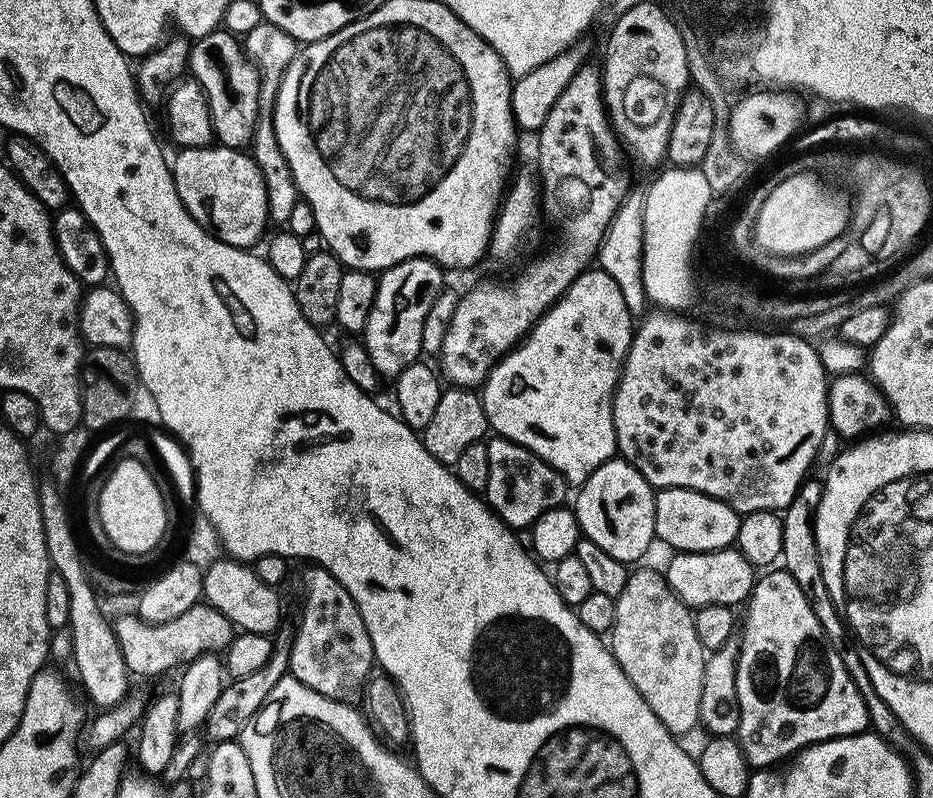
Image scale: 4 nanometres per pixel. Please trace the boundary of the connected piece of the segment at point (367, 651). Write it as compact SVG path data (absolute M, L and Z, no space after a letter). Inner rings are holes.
M319 566L311 570L313 572L308 576L308 597L304 600L304 613L298 621L290 654L290 674L326 698L343 704L359 705L373 675L376 659L366 622L362 622L362 614L354 598L346 594L346 586L342 586L334 574Z

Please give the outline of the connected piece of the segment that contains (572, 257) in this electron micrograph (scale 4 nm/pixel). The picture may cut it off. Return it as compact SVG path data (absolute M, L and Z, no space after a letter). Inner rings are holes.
M593 66L582 67L578 70L578 74L574 74L574 78L570 78L570 86L566 86L566 90L562 90L562 94L558 97L558 102L554 102L554 106L550 109L550 114L546 117L546 122L542 122L539 133L535 137L535 140L537 139L536 164L540 167L540 172L538 171L538 183L542 189L542 208L545 213L548 211L549 218L556 223L556 228L560 231L560 241L558 241L549 252L544 252L537 260L530 261L513 280L484 280L481 284L474 285L465 296L463 293L463 295L457 299L456 305L454 306L454 318L450 318L450 326L446 330L446 338L442 338L442 346L438 353L438 359L440 359L440 364L438 363L439 375L443 377L449 385L473 390L479 389L481 385L483 385L484 379L488 377L488 371L496 365L496 361L499 360L500 357L505 356L506 353L511 352L512 349L532 331L532 327L540 321L541 316L564 295L564 291L566 291L582 273L589 271L591 264L588 263L590 263L591 260L593 263L593 261L597 259L600 245L604 240L604 235L607 233L611 220L614 219L616 211L620 208L620 204L623 203L625 196L630 192L627 174L624 172L608 172L606 166L612 165L613 162L618 161L620 158L619 154L615 152L618 146L618 137L616 133L612 131L612 125L608 118L608 109L604 106L604 81L602 79L601 69L599 67L592 67ZM600 148L604 148L604 162L606 165L600 161Z

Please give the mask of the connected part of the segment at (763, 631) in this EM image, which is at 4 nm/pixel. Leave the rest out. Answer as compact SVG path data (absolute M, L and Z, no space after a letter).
M776 570L765 571L761 575L765 576L761 580L759 577L752 585L752 595L746 601L748 613L742 616L741 650L736 660L740 721L734 736L745 761L756 770L771 769L812 744L837 740L840 736L856 736L870 728L866 702L862 702L862 694L858 694L844 659L829 644L818 618L814 618L814 610L812 604L806 602L806 594L802 594L798 582L794 582L788 572L772 571Z

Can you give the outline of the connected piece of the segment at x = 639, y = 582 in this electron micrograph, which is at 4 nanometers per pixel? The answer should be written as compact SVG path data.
M640 568L629 571L622 594L616 597L616 621L610 633L612 656L618 666L630 678L630 682L646 698L646 706L658 714L658 718L673 734L688 732L700 724L700 698L704 693L704 661L706 650L698 642L694 630L693 613L688 605L677 597L667 582L663 571Z

